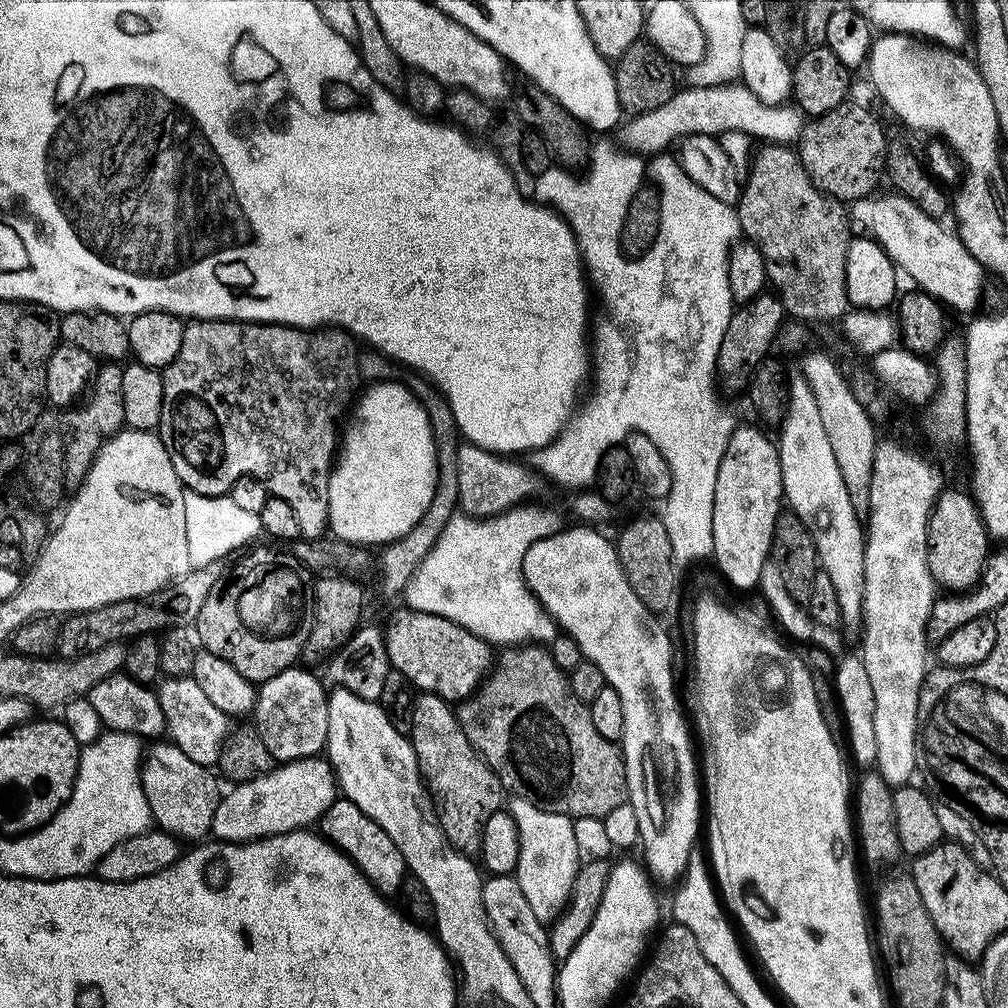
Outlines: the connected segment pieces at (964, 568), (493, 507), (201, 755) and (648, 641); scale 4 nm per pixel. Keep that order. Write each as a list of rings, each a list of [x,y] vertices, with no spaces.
[[[950,488],[941,491],[932,508],[927,528],[927,568],[933,583],[953,593],[976,586],[990,555],[988,542],[990,536],[974,498],[967,491],[964,493]]]
[[[464,446],[458,452],[458,483],[460,495],[458,504],[467,515],[477,518],[499,516],[510,508],[523,505],[542,485],[539,472],[533,470],[527,463],[515,464],[515,459],[488,452],[484,448]]]
[[[167,677],[157,687],[156,693],[159,704],[162,706],[165,729],[171,743],[179,746],[179,749],[198,762],[203,768],[211,769],[220,763],[220,752],[223,751],[226,741],[229,739],[228,722],[230,716],[218,710],[209,698],[206,698],[205,691],[198,686],[191,677]]]
[[[576,526],[580,528],[561,527],[560,531],[550,534],[546,538],[542,538],[538,542],[534,542],[534,546],[530,546],[530,550],[526,552],[524,559],[524,582],[529,592],[540,602],[540,607],[556,621],[557,625],[567,635],[571,636],[577,646],[583,659],[590,661],[594,666],[598,666],[598,670],[602,670],[605,685],[614,690],[618,690],[618,694],[622,698],[622,715],[626,718],[626,726],[624,727],[624,739],[622,741],[622,755],[624,758],[624,769],[626,770],[626,782],[628,783],[628,795],[634,814],[638,818],[638,830],[640,838],[639,847],[644,847],[643,863],[646,865],[646,871],[657,885],[672,884],[683,877],[686,869],[688,869],[688,859],[694,854],[692,848],[696,844],[696,835],[700,832],[700,788],[696,785],[696,772],[698,776],[698,760],[692,757],[692,740],[688,737],[688,724],[684,721],[684,716],[680,713],[680,704],[676,701],[676,684],[672,681],[672,640],[668,637],[666,629],[660,625],[661,617],[652,609],[647,608],[642,602],[642,598],[638,598],[638,594],[634,594],[634,590],[630,586],[630,582],[626,578],[626,574],[620,565],[620,559],[616,553],[616,545],[611,539],[606,537],[592,526]]]

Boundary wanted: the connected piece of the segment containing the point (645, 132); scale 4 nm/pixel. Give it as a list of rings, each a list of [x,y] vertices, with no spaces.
[[[742,82],[731,84],[719,84],[712,87],[698,87],[691,85],[684,86],[684,89],[677,89],[670,99],[652,111],[637,113],[631,117],[628,124],[623,125],[622,138],[631,153],[642,156],[653,156],[668,150],[668,146],[685,136],[715,136],[719,137],[722,133],[740,132],[745,133],[751,139],[767,143],[790,144],[797,141],[801,130],[804,128],[806,118],[803,112],[795,105],[789,103],[768,104],[762,102],[753,92]]]

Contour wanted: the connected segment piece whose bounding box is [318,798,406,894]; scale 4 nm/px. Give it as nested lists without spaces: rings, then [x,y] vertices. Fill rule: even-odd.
[[[337,798],[333,804],[320,816],[318,821],[319,835],[323,836],[329,844],[333,844],[337,850],[347,854],[363,876],[372,883],[379,892],[391,894],[396,892],[404,884],[406,877],[406,865],[398,846],[394,846],[394,838],[374,822],[354,802],[343,798]]]

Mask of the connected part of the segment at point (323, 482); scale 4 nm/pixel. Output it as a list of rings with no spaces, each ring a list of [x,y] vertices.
[[[189,319],[182,334],[182,350],[178,350],[178,358],[163,369],[164,407],[169,422],[161,423],[158,435],[169,452],[170,462],[185,489],[196,491],[206,496],[229,495],[232,487],[243,476],[260,480],[271,495],[282,498],[294,509],[294,518],[298,518],[300,534],[306,540],[319,540],[329,531],[328,527],[328,483],[332,477],[334,457],[338,452],[338,433],[342,421],[349,411],[357,391],[356,379],[360,376],[360,360],[356,357],[357,341],[347,332],[335,327],[325,326],[319,330],[292,328],[289,324],[269,324],[265,336],[260,336],[261,325],[250,320],[197,320]]]

